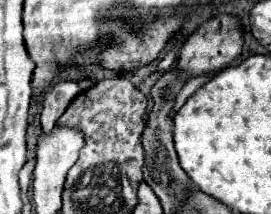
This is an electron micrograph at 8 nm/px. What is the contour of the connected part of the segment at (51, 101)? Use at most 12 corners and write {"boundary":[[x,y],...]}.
{"boundary":[[60,81],[44,95],[44,133],[54,129],[82,87]]}

